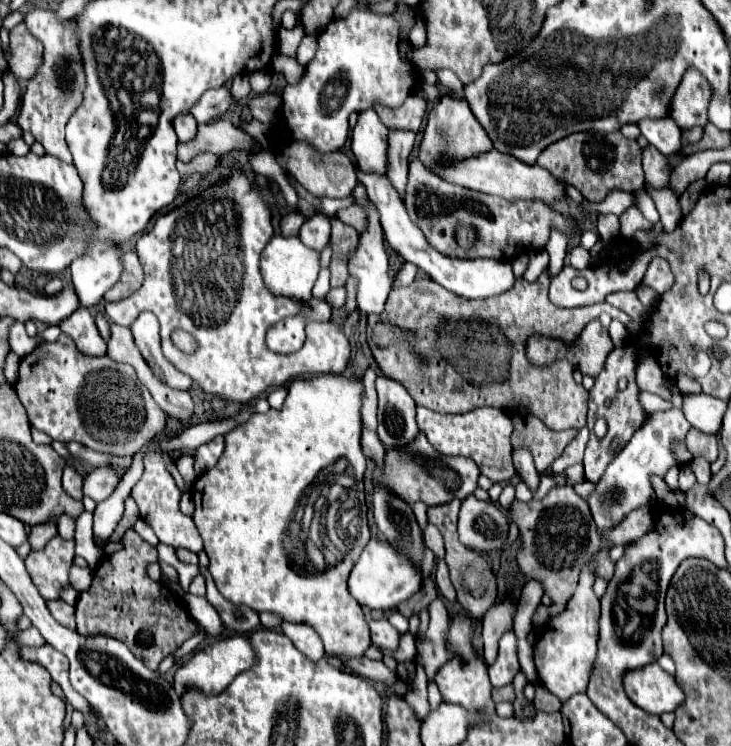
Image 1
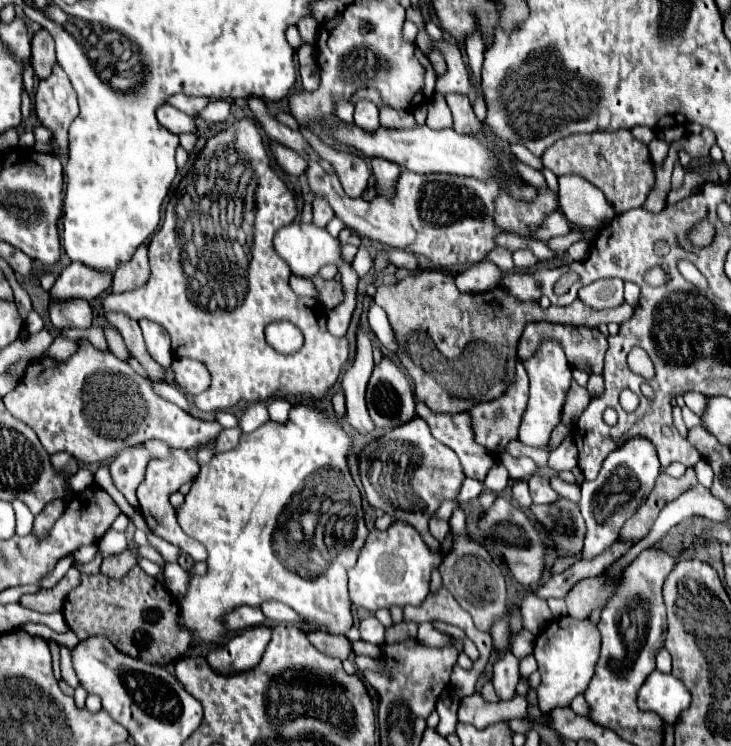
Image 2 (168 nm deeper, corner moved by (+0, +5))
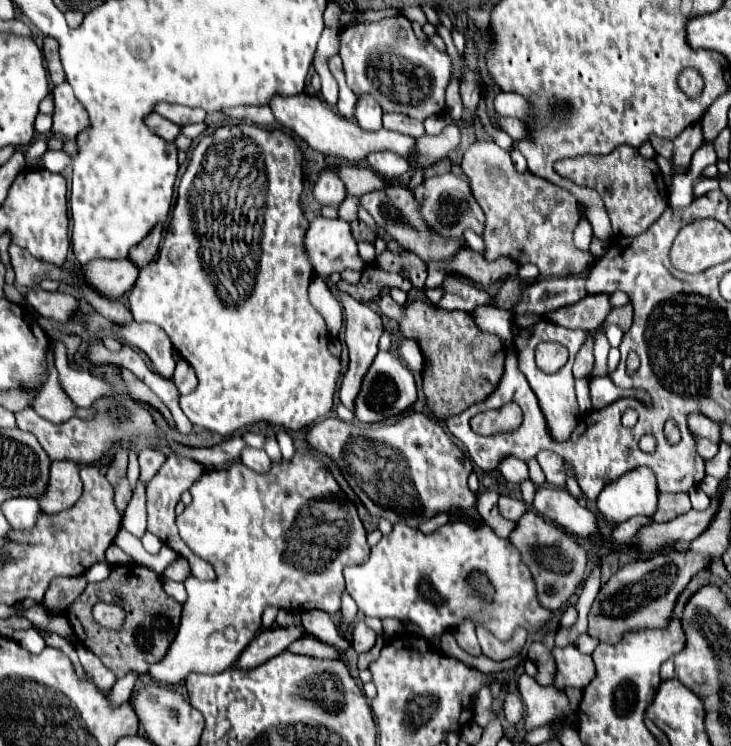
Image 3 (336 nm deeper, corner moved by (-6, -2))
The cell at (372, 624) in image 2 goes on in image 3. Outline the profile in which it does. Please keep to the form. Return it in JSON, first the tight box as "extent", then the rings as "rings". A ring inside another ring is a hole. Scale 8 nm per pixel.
{"extent":[352,621,376,653],"rings":[[[356,621],[352,627],[352,645],[356,653],[370,651],[376,645],[376,633],[370,627],[366,627],[362,621]]]}

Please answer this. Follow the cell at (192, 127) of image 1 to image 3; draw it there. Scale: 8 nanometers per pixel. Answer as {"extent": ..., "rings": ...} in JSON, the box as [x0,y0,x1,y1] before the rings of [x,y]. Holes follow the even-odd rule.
{"extent":[146,113,180,141],"rings":[[[152,113],[152,115],[146,119],[146,123],[148,123],[148,127],[150,127],[156,135],[160,135],[160,137],[166,139],[166,141],[174,141],[174,139],[180,135],[180,125],[164,119],[162,115]]]}

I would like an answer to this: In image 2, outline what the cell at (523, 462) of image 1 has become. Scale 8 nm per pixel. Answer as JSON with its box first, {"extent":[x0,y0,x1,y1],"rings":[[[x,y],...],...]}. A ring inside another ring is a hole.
{"extent":[528,474,560,504],"rings":[[[538,474],[530,476],[528,478],[528,484],[530,484],[530,496],[532,496],[532,502],[534,504],[554,504],[560,496],[552,490],[550,482]]]}

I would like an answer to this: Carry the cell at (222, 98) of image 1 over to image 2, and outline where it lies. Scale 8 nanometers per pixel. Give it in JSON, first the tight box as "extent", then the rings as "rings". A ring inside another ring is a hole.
{"extent":[166,94,208,118],"rings":[[[174,94],[166,100],[166,104],[178,108],[180,112],[196,118],[196,114],[202,112],[202,108],[208,104],[206,98],[196,98],[196,96],[186,96],[186,94]]]}

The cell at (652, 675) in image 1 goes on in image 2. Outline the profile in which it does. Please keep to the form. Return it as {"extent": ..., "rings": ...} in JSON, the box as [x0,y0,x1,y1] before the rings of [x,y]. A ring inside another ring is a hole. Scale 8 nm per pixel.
{"extent":[638,670,690,726],"rings":[[[654,670],[638,692],[638,708],[656,712],[666,724],[674,726],[680,714],[690,706],[690,692],[682,680]]]}

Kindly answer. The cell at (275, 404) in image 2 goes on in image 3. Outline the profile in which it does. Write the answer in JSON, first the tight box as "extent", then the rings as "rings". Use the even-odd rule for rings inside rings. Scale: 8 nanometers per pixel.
{"extent":[276,431,294,459],"rings":[[[288,431],[276,433],[276,439],[278,439],[278,445],[280,445],[282,457],[284,457],[284,459],[290,459],[290,457],[294,455],[294,443],[292,443],[292,437],[288,435]]]}

